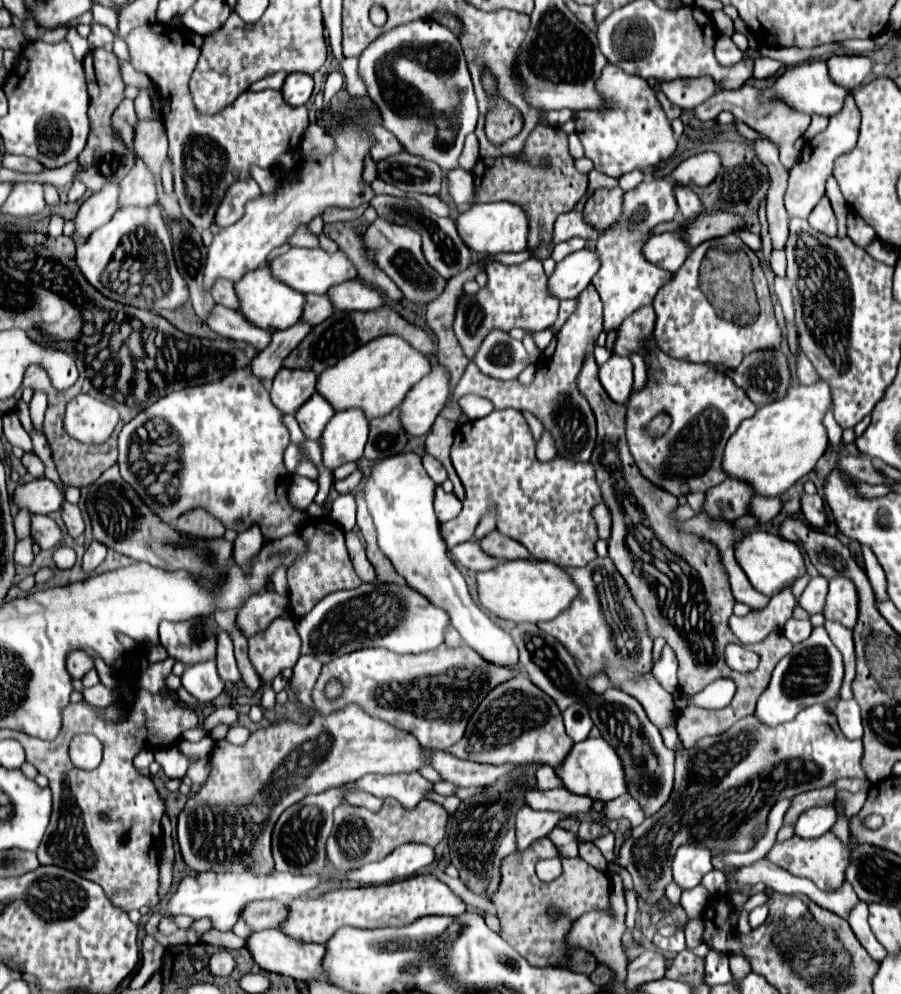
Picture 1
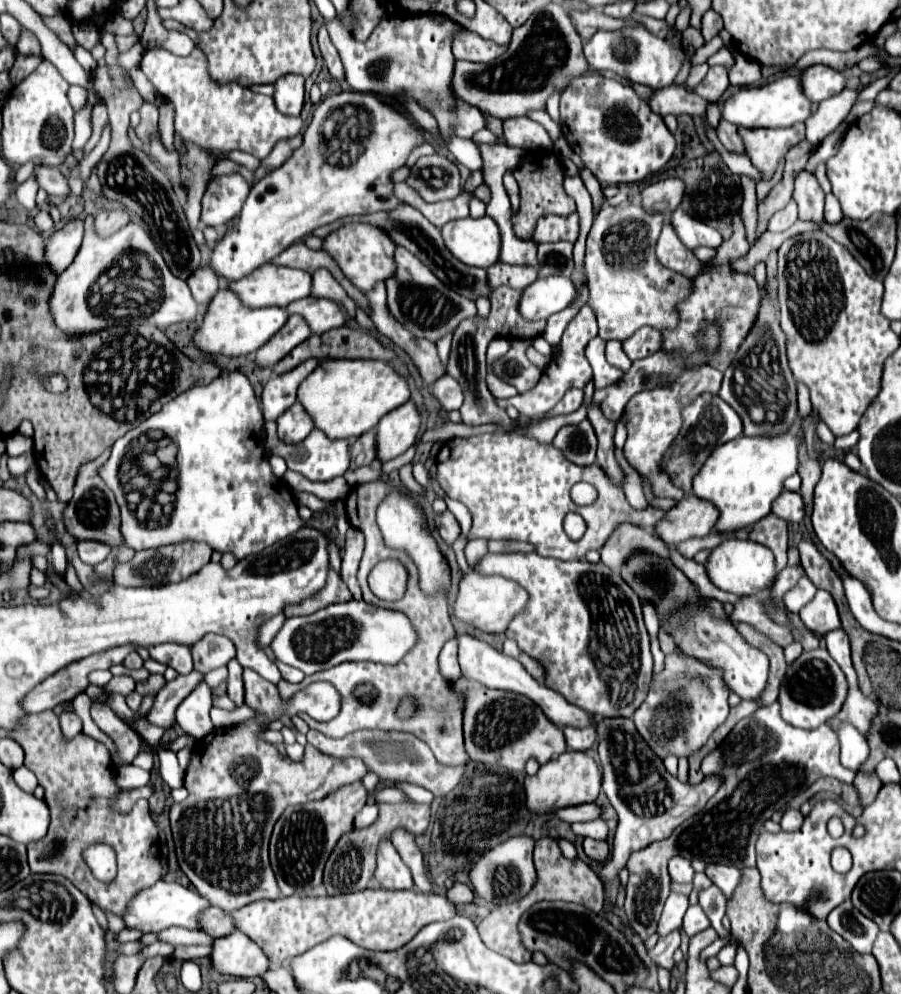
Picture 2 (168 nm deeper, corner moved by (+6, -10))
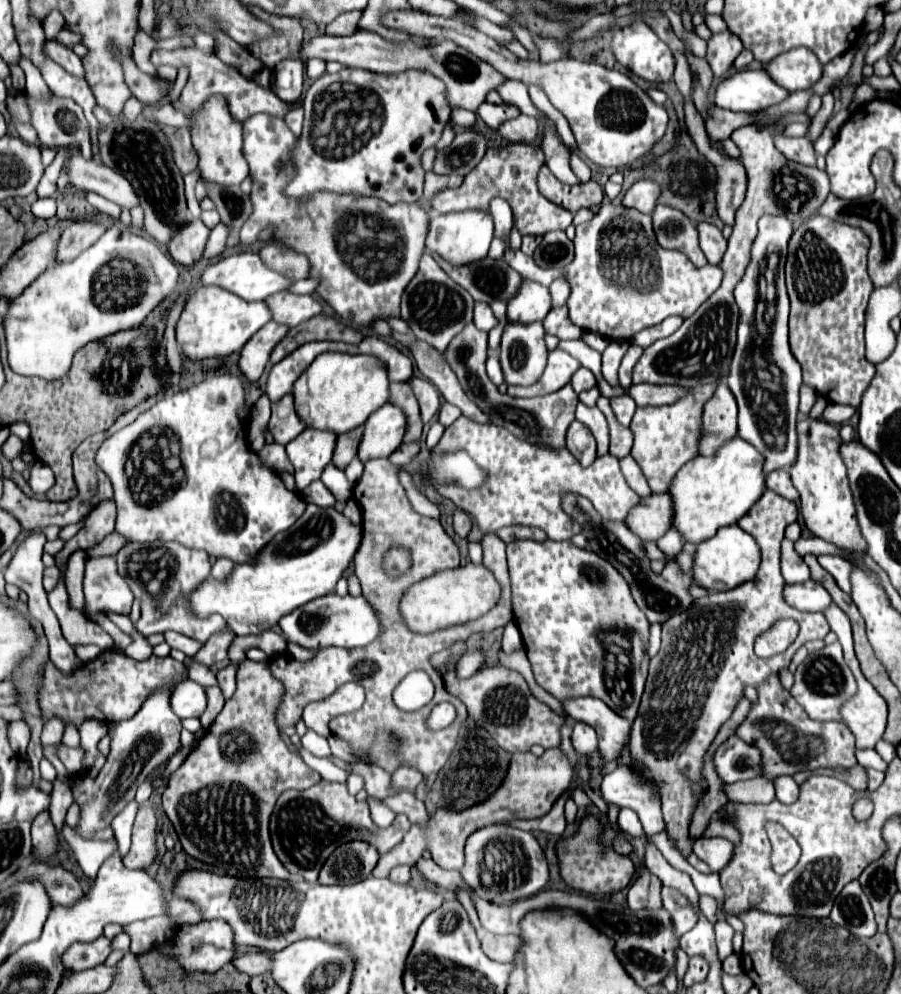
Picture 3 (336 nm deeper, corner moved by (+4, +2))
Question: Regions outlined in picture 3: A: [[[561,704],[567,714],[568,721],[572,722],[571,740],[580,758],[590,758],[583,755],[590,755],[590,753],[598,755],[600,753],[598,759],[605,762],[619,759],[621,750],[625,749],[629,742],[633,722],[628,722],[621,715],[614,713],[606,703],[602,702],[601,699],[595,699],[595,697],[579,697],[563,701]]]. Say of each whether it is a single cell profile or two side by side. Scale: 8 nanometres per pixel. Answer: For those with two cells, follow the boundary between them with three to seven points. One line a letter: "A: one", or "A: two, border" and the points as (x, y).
A: two, border (572, 722), (585, 722), (593, 728), (597, 737), (596, 752)

